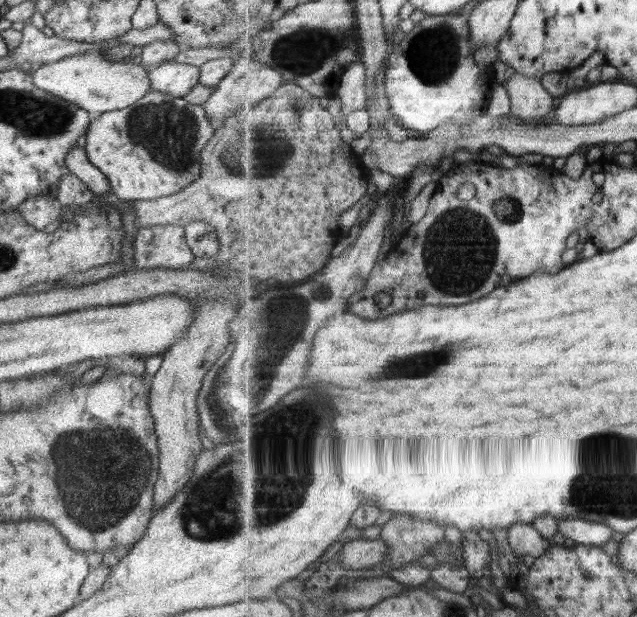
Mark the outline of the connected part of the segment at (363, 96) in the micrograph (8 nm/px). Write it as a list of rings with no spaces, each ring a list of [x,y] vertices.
[[[362,61],[352,62],[342,77],[343,83],[338,94],[342,100],[342,114],[346,120],[349,114],[368,108],[370,100],[368,80],[369,72],[366,63]]]

